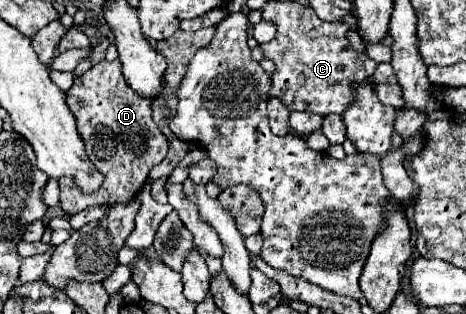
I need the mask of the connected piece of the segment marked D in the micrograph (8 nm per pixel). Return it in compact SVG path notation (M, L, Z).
M119 60L97 62L81 78L75 78L67 92L67 104L77 118L77 128L83 136L87 156L105 174L103 186L91 196L79 196L79 188L71 180L59 180L61 208L67 214L77 214L99 204L129 202L145 184L149 170L159 164L169 148L169 140L159 132L151 118L151 98L133 92L121 72Z

